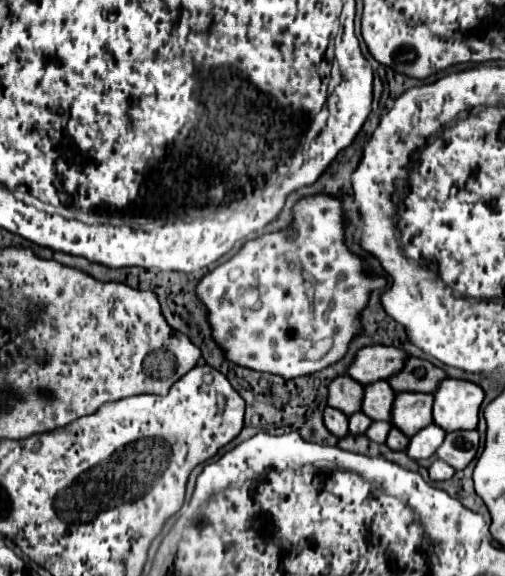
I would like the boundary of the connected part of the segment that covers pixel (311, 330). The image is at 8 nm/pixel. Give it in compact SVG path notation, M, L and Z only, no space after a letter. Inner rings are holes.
M318 194L304 198L294 206L294 222L290 230L264 234L246 242L234 258L208 272L198 284L198 296L210 310L214 336L234 364L258 372L280 374L290 380L338 362L346 354L354 330L358 330L358 310L366 306L370 290L384 286L384 278L366 278L362 258L344 246L340 200ZM322 340L332 340L332 348L316 348Z

